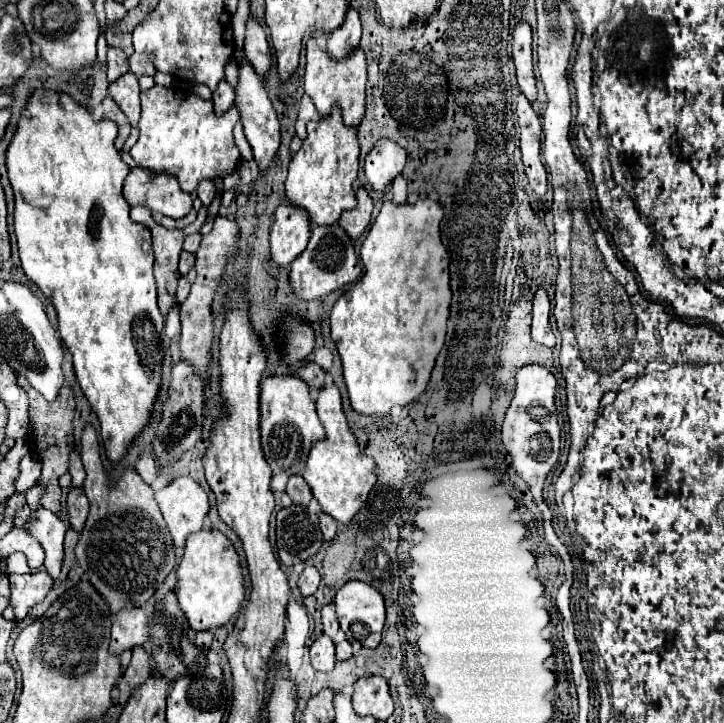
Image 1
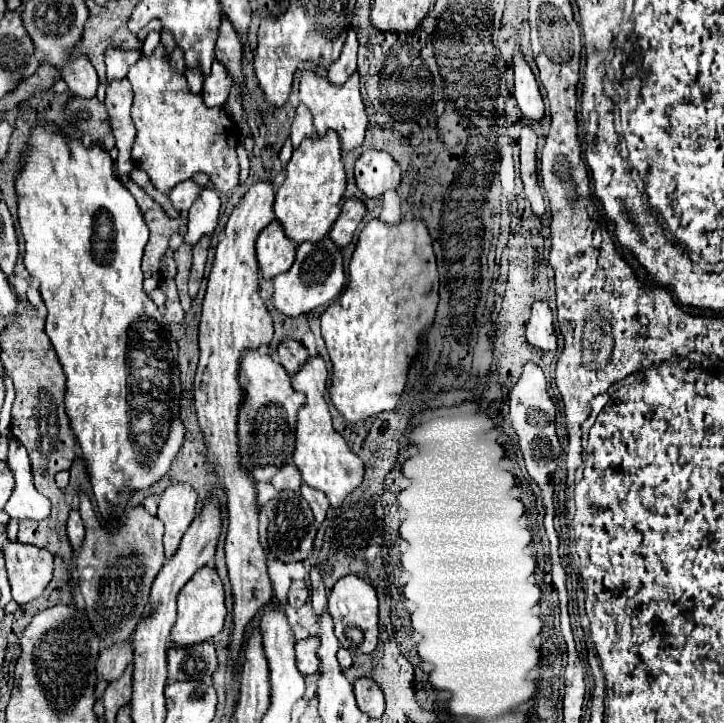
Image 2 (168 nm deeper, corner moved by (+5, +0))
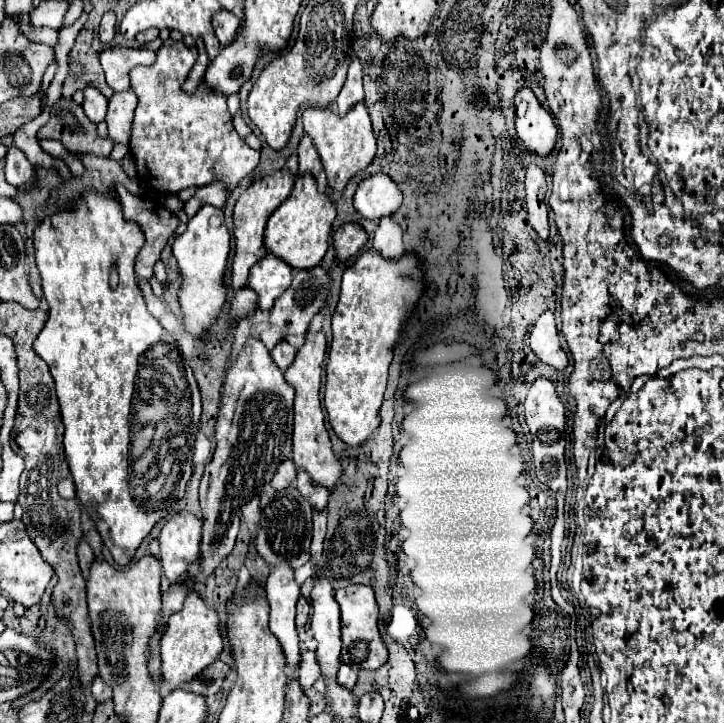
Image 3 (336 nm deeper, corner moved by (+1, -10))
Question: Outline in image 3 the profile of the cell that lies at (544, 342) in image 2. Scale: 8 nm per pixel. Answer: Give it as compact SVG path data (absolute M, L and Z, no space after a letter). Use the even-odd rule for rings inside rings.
M551 311L543 313L533 331L531 331L531 351L545 363L555 369L565 369L569 359L567 353L561 349L559 333L555 327L555 315Z

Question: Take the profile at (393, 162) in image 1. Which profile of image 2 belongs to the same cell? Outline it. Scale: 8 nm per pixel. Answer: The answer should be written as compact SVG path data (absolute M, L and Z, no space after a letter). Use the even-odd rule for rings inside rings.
M365 151L355 163L355 181L367 197L379 197L399 185L399 165L385 151Z

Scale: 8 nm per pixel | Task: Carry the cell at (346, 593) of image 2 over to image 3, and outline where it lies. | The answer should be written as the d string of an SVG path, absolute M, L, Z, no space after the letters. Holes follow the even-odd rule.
M347 585L335 591L335 599L341 605L341 663L353 669L379 669L381 665L385 665L389 651L379 635L379 605L375 601L373 589L367 585Z

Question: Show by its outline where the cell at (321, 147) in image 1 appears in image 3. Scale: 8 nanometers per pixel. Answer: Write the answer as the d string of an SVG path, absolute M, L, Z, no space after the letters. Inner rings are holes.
M297 175L293 193L283 201L281 207L269 217L263 243L273 255L279 255L291 269L317 267L329 247L329 233L335 219L335 203L329 201L327 193L319 193L317 183L311 175Z

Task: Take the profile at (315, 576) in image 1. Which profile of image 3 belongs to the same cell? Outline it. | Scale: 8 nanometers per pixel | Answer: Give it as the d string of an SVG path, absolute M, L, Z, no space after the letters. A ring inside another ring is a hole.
M301 597L297 603L297 627L305 627L307 621L309 621L309 603L305 597Z

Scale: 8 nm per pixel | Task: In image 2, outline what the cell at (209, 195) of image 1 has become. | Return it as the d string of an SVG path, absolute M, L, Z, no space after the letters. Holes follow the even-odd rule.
M205 187L195 199L193 207L189 209L189 225L187 225L187 235L183 239L189 245L195 245L203 235L211 235L219 221L219 209L221 209L221 199L217 191Z

